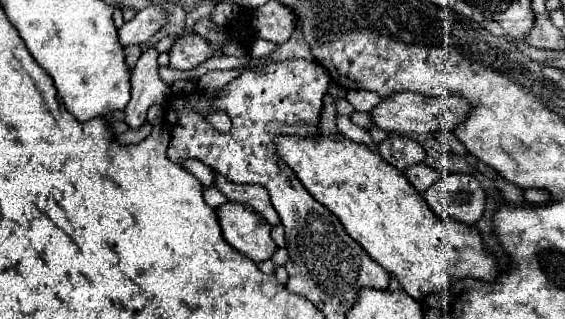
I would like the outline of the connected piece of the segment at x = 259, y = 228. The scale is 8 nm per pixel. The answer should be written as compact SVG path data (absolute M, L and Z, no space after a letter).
M225 202L217 210L223 238L253 262L269 260L277 244L271 238L269 222L243 204Z

